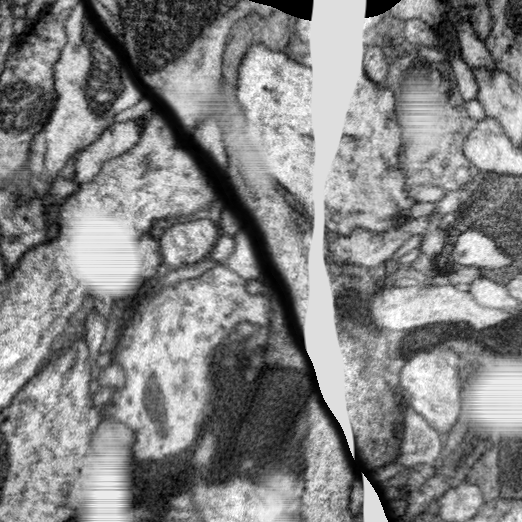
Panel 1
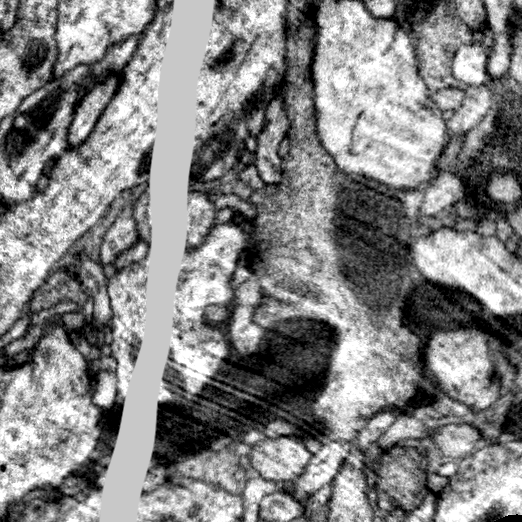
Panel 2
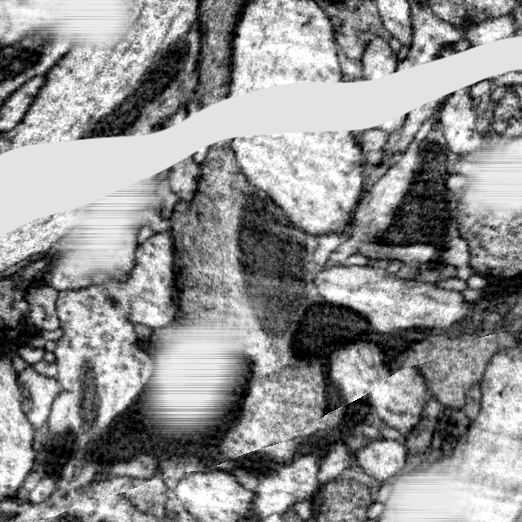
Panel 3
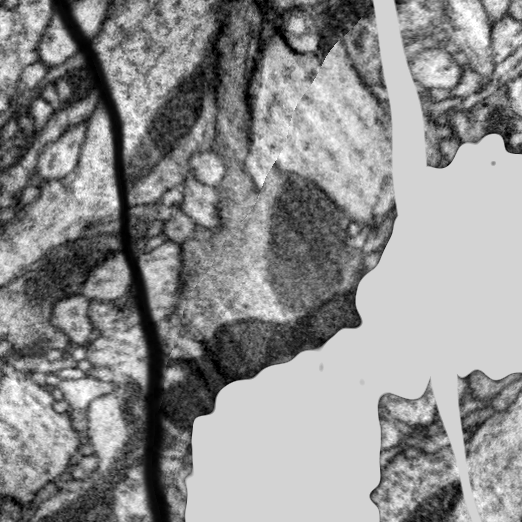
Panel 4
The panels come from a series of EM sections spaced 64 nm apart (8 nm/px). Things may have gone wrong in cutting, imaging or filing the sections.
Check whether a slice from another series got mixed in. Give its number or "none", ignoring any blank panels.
none

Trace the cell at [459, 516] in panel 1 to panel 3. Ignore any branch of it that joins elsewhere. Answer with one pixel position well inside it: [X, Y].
[384, 460]

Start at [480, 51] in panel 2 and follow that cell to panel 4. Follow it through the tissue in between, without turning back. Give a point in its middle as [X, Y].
[436, 69]

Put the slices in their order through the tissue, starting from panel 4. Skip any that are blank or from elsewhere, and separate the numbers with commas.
4, 3, 2, 1

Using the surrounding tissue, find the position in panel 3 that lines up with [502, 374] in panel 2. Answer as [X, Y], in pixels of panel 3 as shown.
[421, 380]

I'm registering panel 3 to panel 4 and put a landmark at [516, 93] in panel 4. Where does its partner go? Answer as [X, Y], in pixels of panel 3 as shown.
[455, 132]

